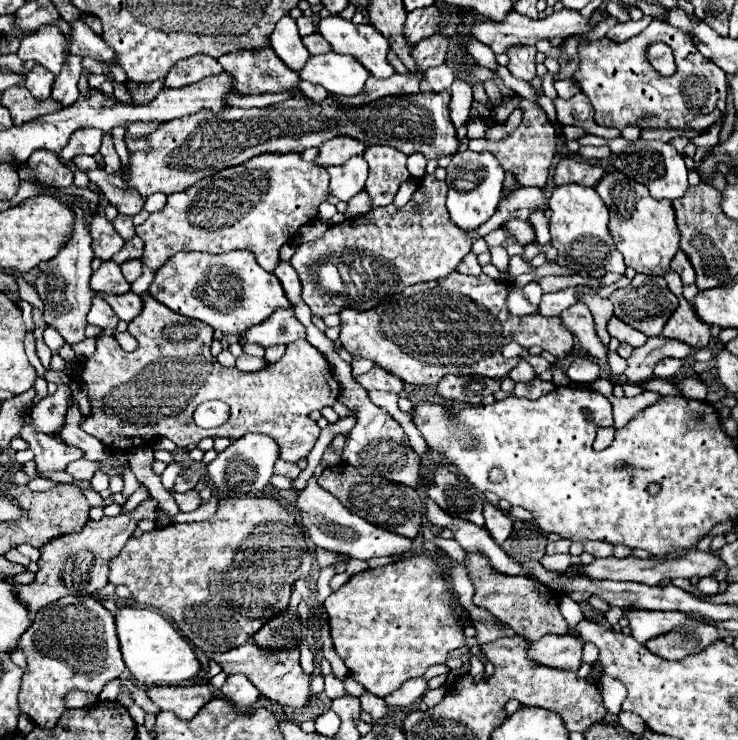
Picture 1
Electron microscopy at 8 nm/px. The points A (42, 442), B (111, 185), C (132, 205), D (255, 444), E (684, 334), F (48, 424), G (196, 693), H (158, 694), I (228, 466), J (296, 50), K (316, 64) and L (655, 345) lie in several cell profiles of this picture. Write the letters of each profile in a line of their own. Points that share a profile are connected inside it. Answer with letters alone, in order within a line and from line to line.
A
B C
D I
E
F
G H
J
K
L

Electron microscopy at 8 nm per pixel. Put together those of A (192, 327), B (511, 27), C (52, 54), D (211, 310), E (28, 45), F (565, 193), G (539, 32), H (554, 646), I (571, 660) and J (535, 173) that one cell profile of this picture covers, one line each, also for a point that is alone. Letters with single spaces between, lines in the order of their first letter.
A
B G
C E
D
F
H I
J

